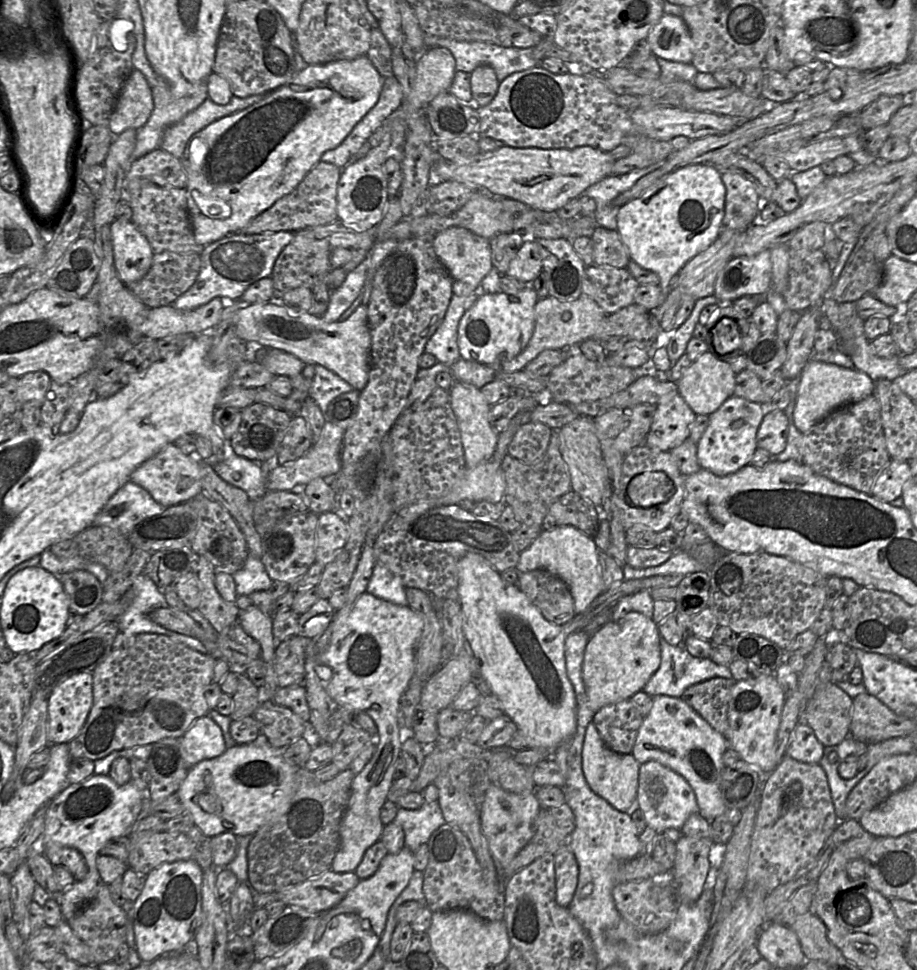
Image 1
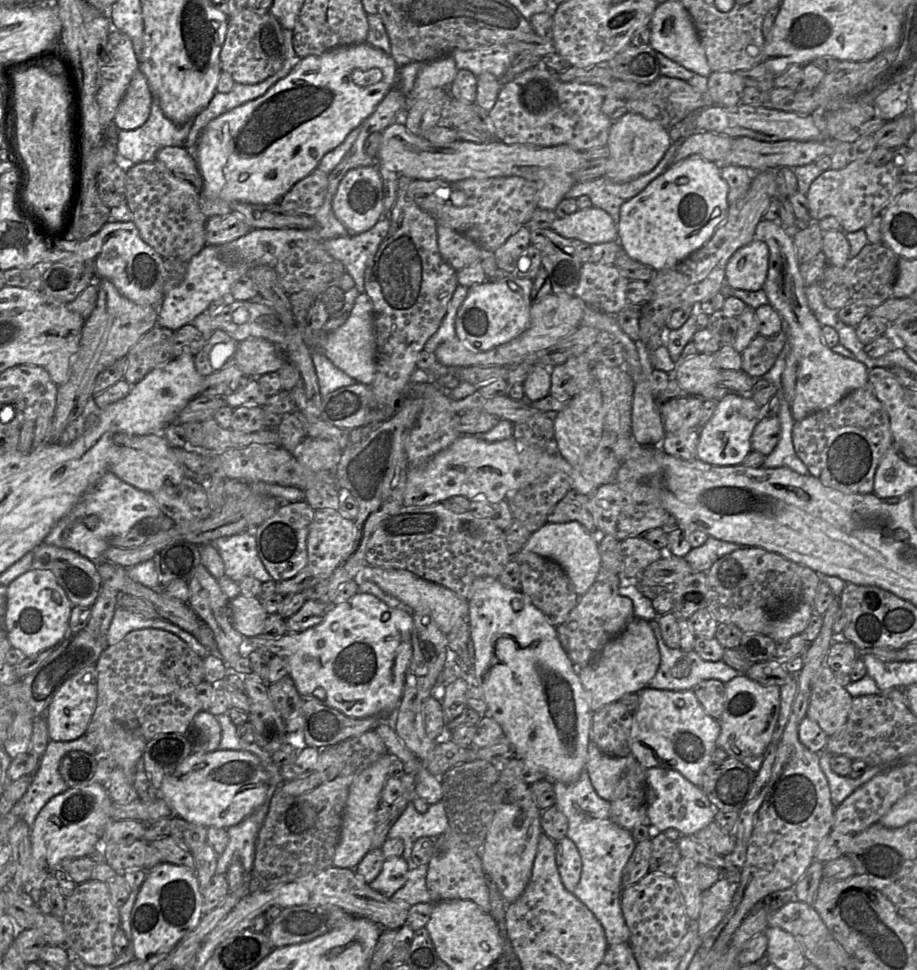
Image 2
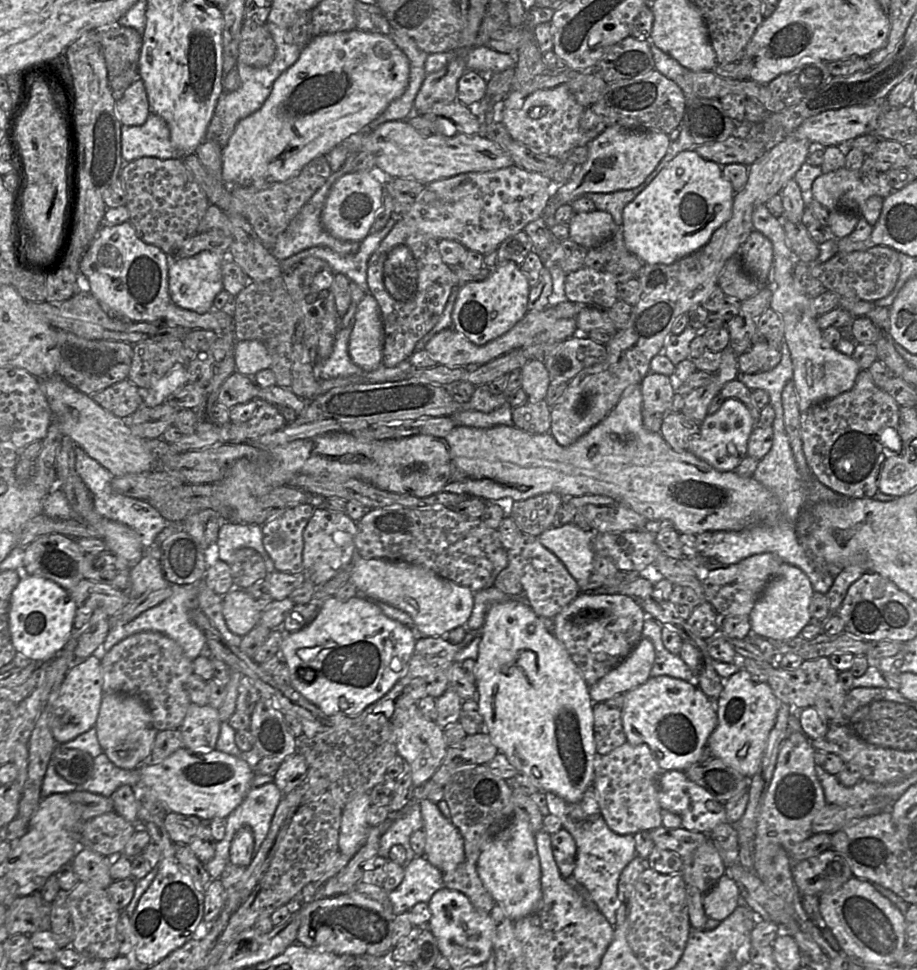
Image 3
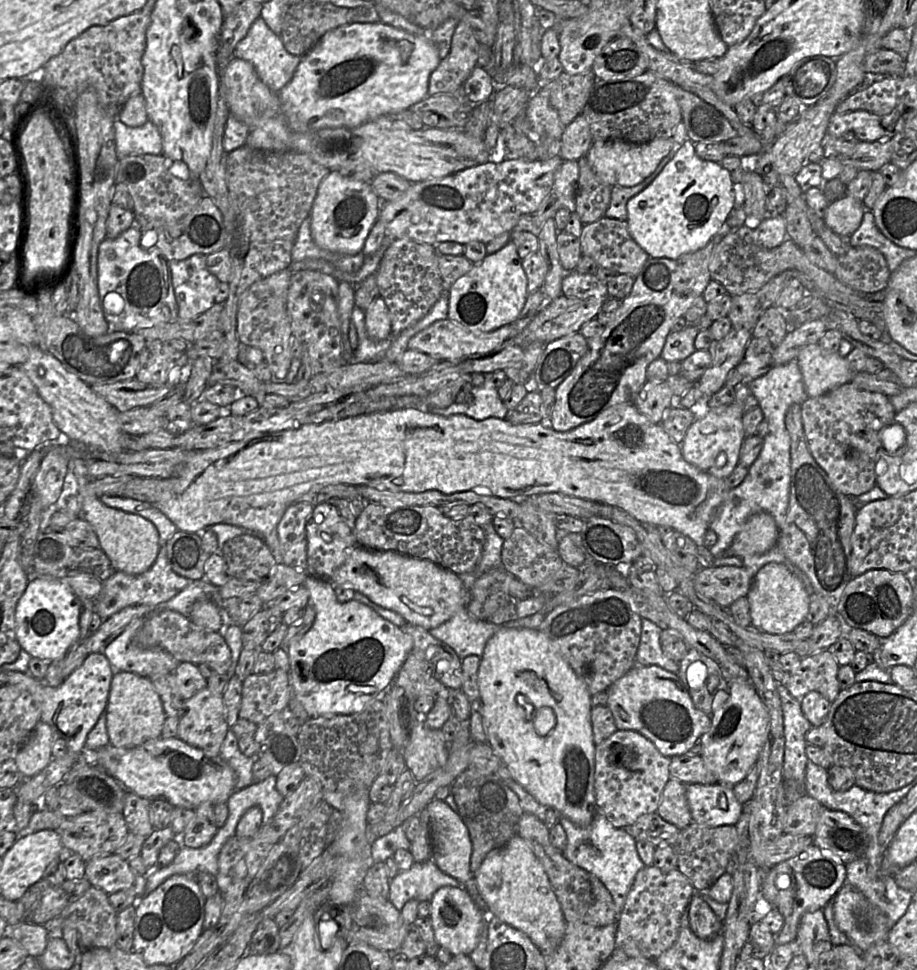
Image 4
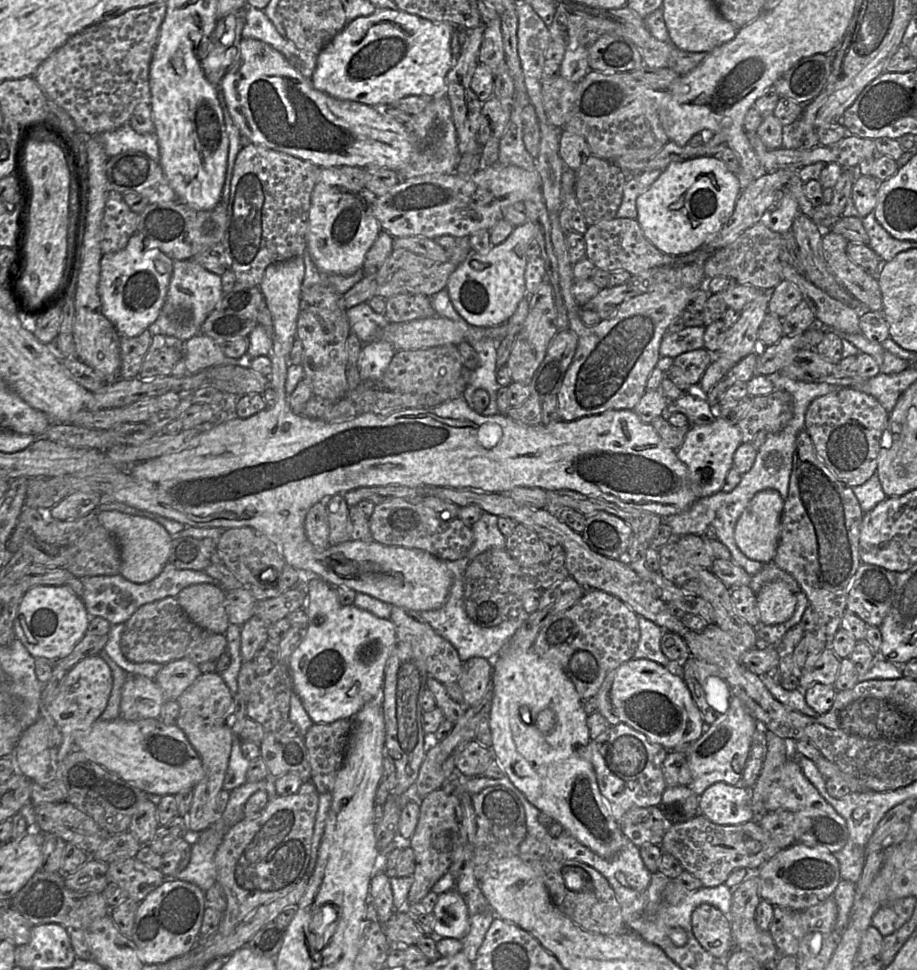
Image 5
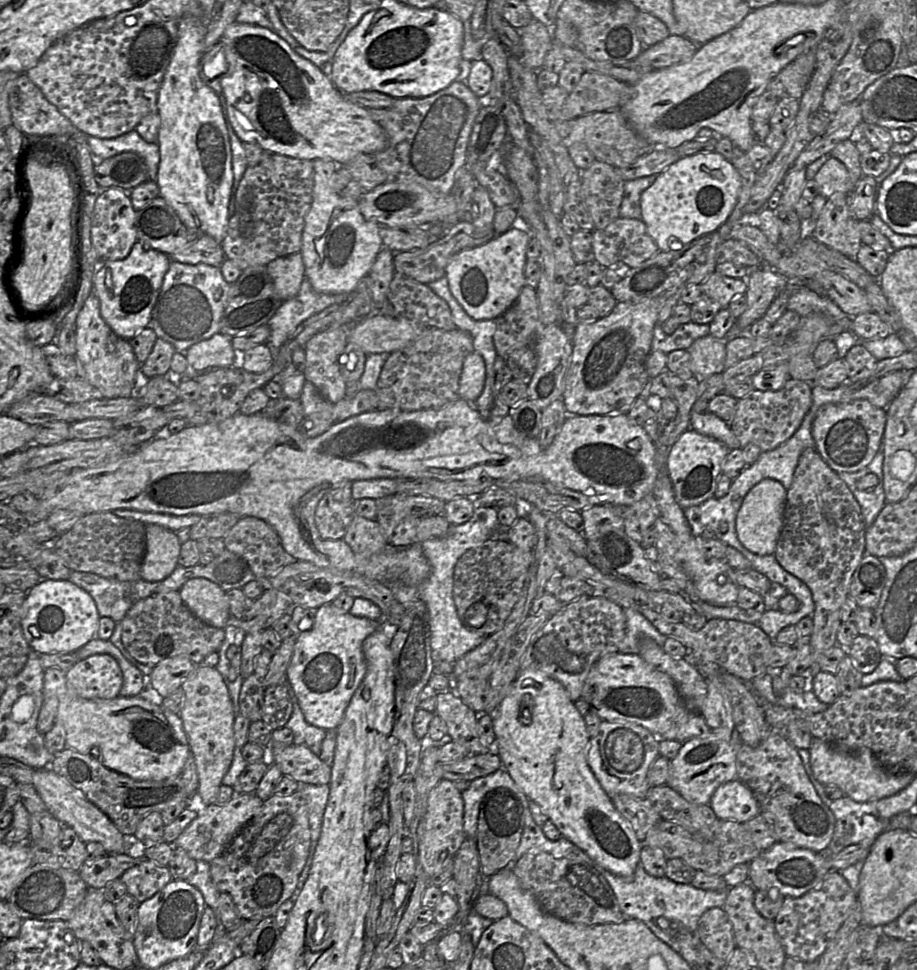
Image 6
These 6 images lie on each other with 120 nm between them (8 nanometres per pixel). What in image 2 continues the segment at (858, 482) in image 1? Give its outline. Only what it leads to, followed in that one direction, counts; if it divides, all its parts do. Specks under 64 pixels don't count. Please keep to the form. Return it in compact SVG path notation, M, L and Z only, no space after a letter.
M870 382L837 404L796 421L792 436L796 454L809 473L844 493L873 493L876 470L893 443L888 412Z

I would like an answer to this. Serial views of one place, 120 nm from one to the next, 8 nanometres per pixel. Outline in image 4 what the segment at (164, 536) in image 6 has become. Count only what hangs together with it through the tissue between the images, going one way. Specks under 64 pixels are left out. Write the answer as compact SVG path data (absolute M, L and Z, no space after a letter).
M89 495L83 498L81 517L88 521L116 571L130 575L144 573L154 564L160 550L159 533L156 526L146 518L104 505L101 500Z

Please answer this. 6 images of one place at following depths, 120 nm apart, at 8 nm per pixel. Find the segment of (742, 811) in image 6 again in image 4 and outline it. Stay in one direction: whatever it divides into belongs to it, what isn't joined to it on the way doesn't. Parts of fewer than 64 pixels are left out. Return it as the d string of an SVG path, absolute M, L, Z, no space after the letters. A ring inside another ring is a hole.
M721 783L685 785L693 822L707 827L735 826L742 814L744 804L736 799L733 786ZM725 795L727 808L722 809L719 807L719 799Z

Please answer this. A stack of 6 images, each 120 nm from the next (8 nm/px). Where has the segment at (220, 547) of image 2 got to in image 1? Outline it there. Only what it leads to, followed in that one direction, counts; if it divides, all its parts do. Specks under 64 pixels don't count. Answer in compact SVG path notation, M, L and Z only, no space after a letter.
M249 553L243 567L232 576L237 595L249 596L255 591L267 591L273 582L261 559L251 553Z

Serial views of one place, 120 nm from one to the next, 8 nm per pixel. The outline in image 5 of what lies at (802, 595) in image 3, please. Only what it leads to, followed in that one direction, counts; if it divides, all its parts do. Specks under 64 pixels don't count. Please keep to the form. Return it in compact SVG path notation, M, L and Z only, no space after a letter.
M783 581L766 583L756 594L759 620L774 625L789 620L796 608L797 597Z

